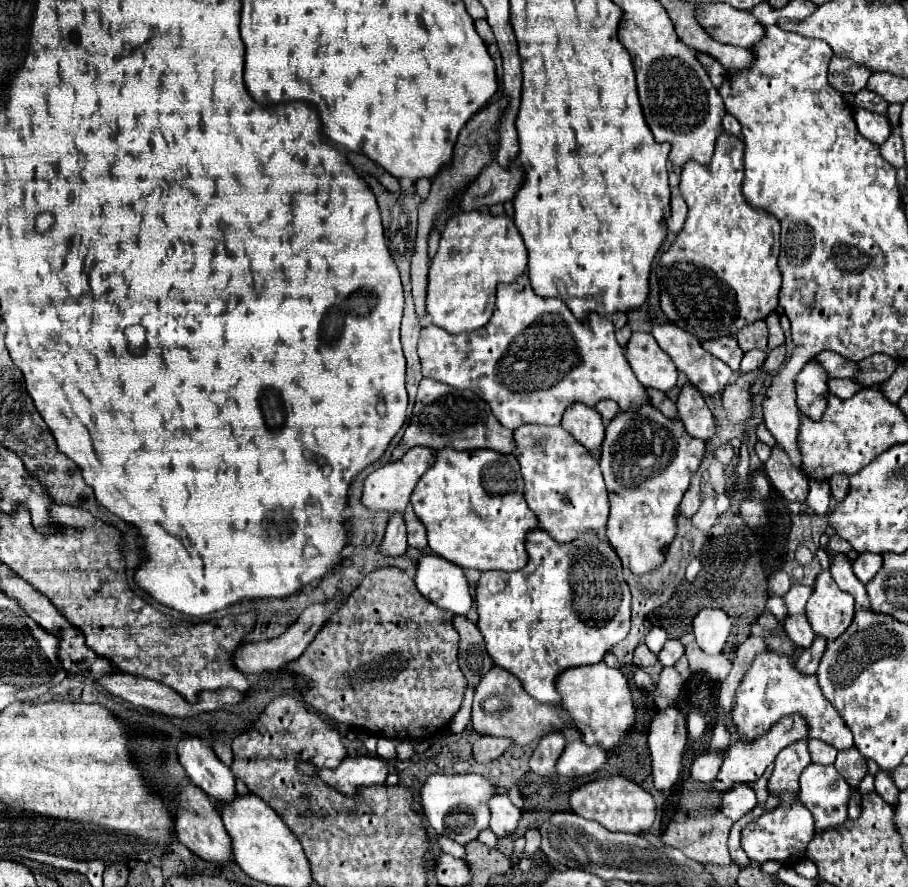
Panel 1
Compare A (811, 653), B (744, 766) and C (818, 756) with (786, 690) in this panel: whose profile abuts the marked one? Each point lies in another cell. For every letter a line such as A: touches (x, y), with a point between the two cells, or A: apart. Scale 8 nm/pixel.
A: touches (799, 671)
B: touches (777, 721)
C: touches (824, 742)

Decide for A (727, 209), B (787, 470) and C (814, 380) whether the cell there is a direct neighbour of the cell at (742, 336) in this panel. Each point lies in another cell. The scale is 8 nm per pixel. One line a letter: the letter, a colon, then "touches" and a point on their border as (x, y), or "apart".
A: touches (749, 324)
B: apart
C: apart

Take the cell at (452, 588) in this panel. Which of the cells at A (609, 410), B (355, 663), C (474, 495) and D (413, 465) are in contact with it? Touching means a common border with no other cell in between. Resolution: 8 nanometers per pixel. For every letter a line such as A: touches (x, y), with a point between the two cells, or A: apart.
A: apart
B: touches (428, 599)
C: touches (448, 560)
D: apart

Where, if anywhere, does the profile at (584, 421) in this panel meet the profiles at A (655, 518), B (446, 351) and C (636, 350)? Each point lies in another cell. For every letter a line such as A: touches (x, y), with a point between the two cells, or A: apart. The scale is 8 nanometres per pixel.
A: touches (603, 436)
B: touches (573, 403)
C: apart

